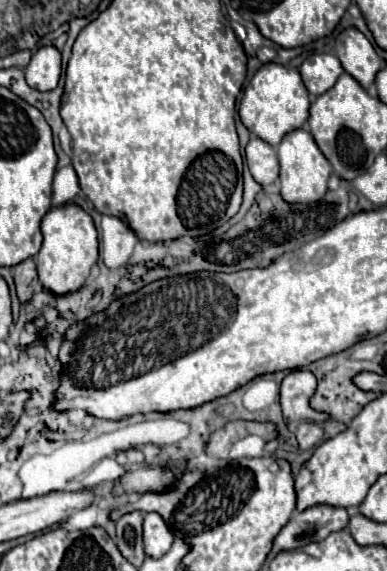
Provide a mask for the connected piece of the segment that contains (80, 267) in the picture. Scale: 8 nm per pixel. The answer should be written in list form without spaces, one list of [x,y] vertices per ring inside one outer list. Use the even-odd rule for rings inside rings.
[[[74,204],[52,208],[42,218],[42,234],[42,250],[36,254],[34,260],[44,288],[58,296],[80,290],[86,284],[92,266],[98,262],[98,232],[90,214]]]

